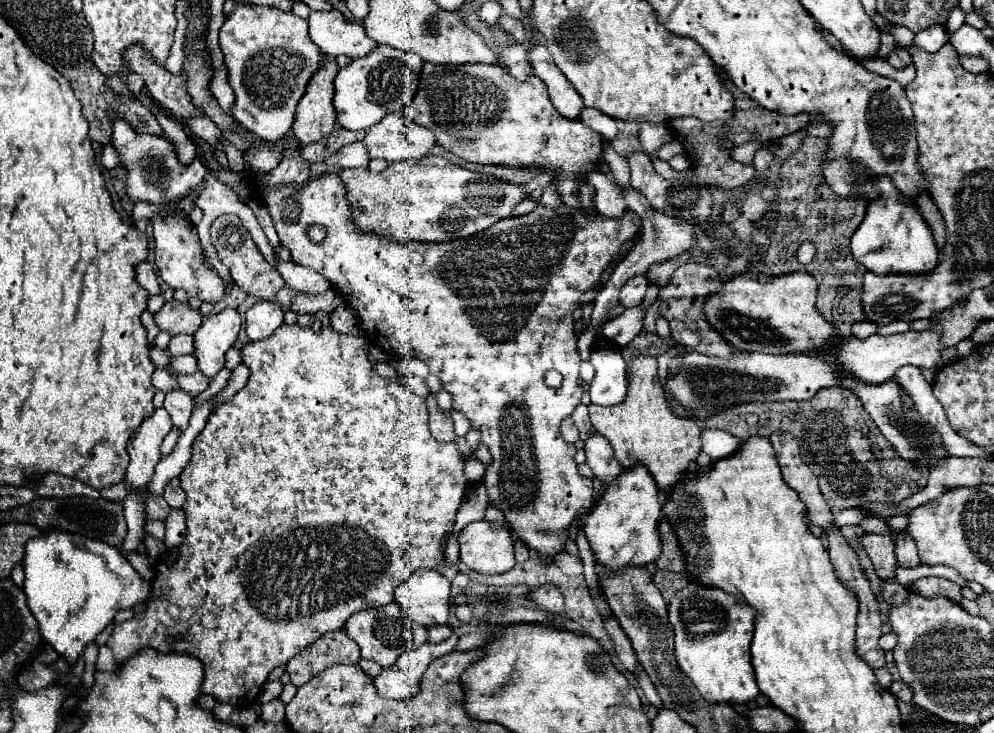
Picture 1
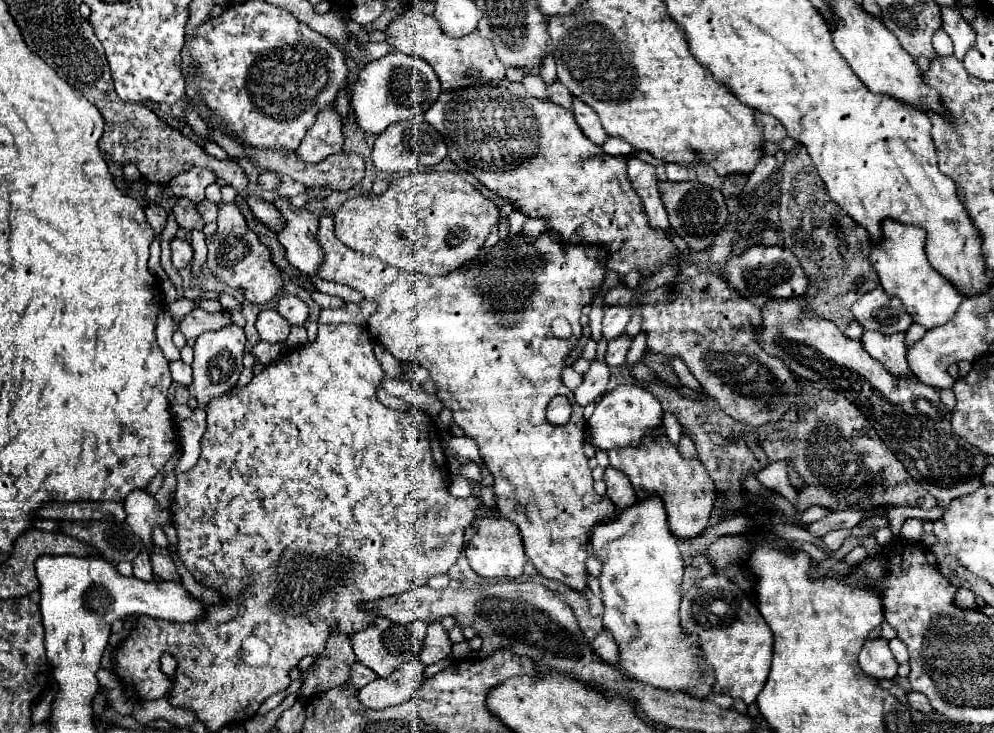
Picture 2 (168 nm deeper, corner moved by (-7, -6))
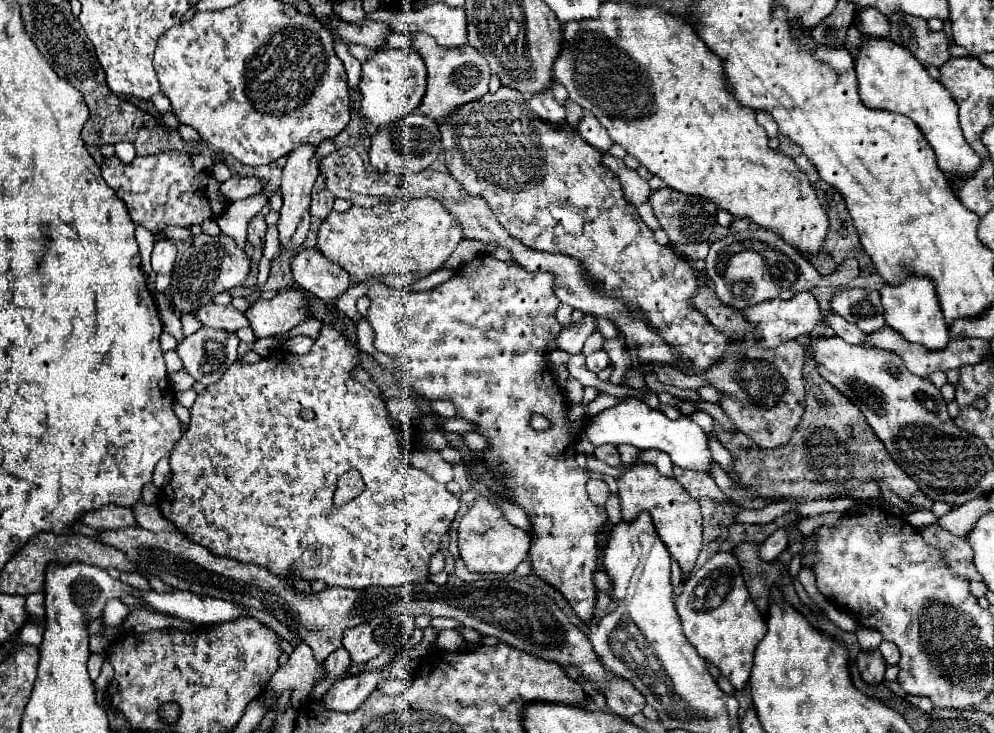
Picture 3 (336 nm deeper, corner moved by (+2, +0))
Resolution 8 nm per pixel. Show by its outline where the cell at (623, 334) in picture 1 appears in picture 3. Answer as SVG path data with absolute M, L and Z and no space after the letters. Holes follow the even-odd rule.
M598 350L598 352L590 354L590 356L586 356L586 370L594 372L594 374L604 370L608 364L610 364L610 358L608 358L608 354L604 350Z

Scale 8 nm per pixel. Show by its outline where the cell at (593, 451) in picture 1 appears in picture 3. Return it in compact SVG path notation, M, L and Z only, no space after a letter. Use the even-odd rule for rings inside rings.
M610 496L610 500L606 502L606 512L608 512L608 522L610 524L618 524L622 518L620 518L620 500L618 496Z

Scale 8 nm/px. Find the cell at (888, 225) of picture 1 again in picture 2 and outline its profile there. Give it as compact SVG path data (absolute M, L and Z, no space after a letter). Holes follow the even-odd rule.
M883 220L881 238L871 242L869 264L879 274L885 292L891 296L899 296L907 312L911 312L913 320L929 330L949 322L963 298L957 294L953 284L929 264L925 254L925 240L927 232L923 228L905 226L895 220Z

